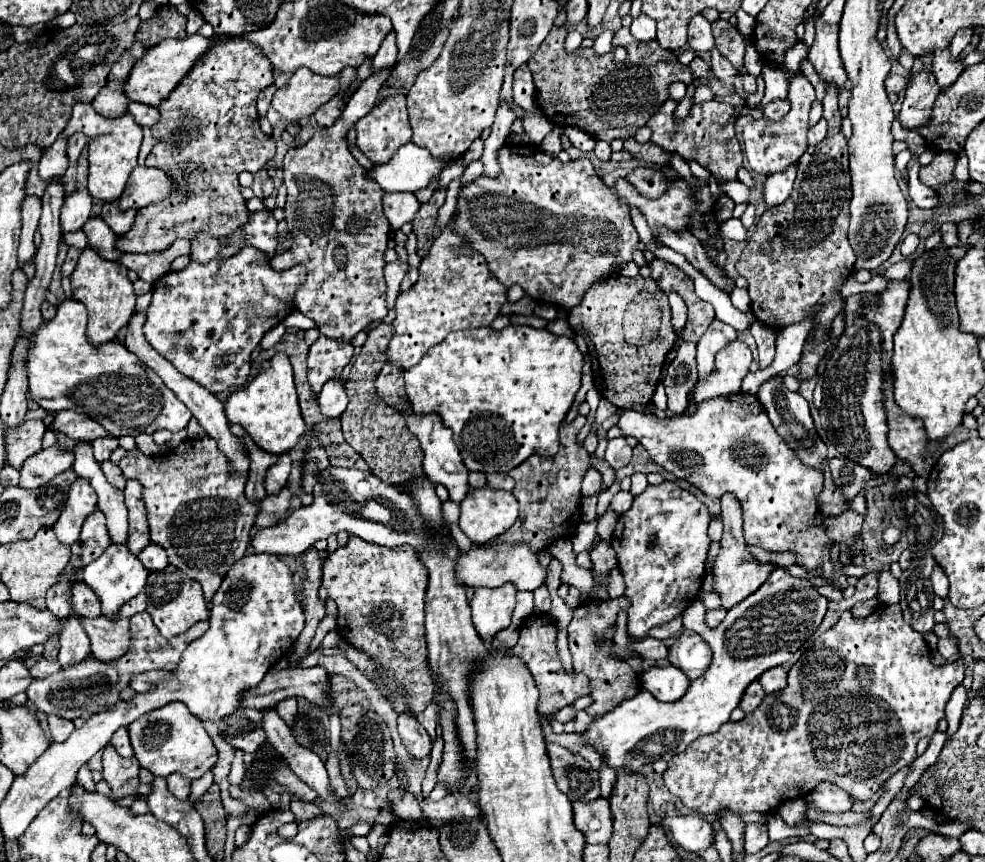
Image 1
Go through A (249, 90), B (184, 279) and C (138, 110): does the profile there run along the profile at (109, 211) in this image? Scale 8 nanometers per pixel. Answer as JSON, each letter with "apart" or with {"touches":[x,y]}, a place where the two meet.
{"A":{"touches":[131,224]},"B":"apart","C":"apart"}

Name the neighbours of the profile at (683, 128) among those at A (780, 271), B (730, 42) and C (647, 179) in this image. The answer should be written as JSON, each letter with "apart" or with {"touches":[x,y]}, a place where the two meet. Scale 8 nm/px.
{"A":"apart","B":"apart","C":"apart"}

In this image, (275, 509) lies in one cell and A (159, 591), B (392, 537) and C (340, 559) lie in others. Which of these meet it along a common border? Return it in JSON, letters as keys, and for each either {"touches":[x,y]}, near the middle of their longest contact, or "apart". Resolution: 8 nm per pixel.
{"A":"apart","B":{"touches":[272,525]},"C":"apart"}

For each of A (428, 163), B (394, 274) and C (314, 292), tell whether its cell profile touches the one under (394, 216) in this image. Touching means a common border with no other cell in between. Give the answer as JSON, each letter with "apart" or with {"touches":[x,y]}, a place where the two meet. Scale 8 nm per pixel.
{"A":{"touches":[400,192]},"B":"apart","C":{"touches":[385,214]}}

